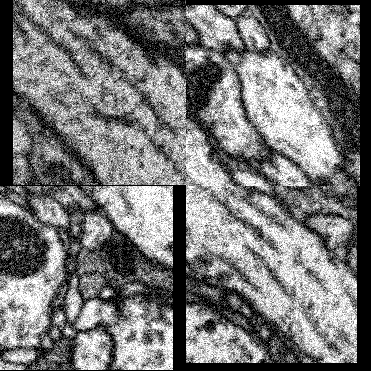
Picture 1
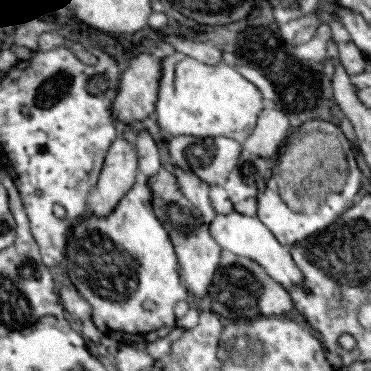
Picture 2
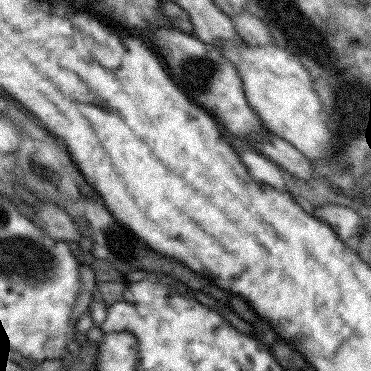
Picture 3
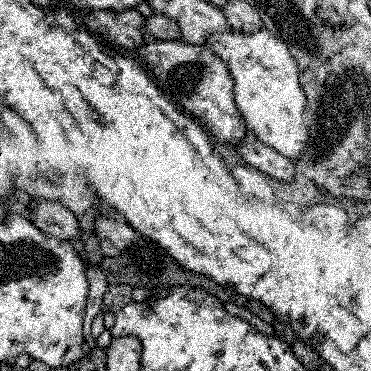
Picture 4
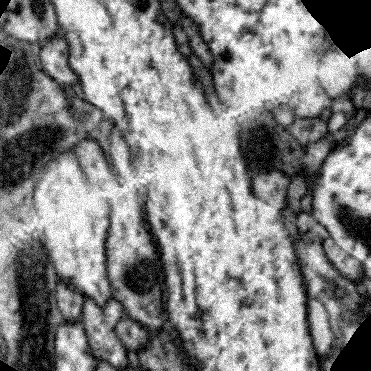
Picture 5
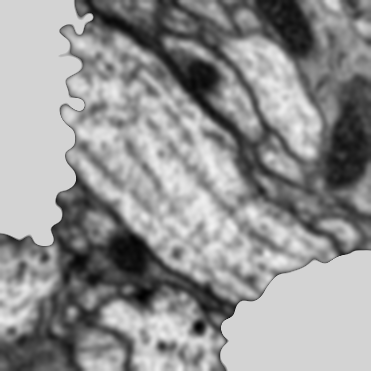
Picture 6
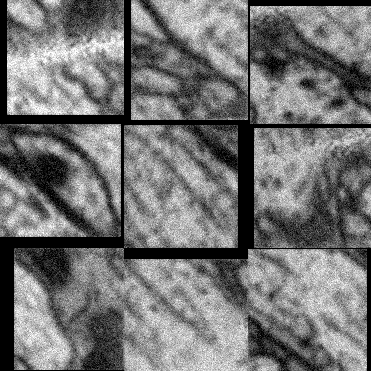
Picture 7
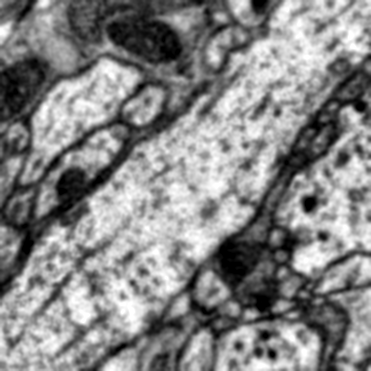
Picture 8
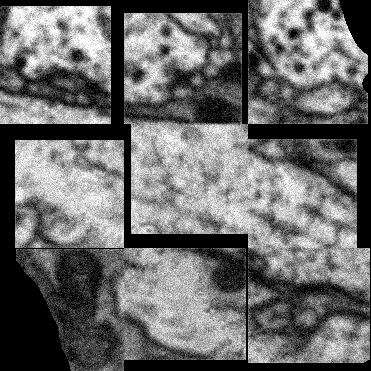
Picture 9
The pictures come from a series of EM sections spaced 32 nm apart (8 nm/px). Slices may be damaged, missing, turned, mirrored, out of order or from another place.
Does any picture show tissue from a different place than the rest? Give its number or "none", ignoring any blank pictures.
2

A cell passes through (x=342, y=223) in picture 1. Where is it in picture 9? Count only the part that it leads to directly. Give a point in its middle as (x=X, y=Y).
(x=61, y=232)

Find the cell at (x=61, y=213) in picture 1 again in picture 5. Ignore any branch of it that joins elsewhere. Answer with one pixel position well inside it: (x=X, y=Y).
(x=346, y=259)

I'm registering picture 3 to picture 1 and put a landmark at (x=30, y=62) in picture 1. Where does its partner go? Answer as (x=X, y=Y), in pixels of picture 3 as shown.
(x=7, y=59)

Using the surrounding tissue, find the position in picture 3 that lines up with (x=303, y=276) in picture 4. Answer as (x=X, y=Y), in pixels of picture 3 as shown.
(x=291, y=272)

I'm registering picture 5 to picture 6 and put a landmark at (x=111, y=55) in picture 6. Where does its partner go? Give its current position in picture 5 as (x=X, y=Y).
(x=210, y=343)

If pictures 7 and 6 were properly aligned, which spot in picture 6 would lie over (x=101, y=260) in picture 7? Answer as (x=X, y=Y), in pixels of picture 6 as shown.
(x=341, y=22)

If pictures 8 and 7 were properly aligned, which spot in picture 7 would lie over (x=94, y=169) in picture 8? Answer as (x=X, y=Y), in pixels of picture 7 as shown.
(x=64, y=190)

